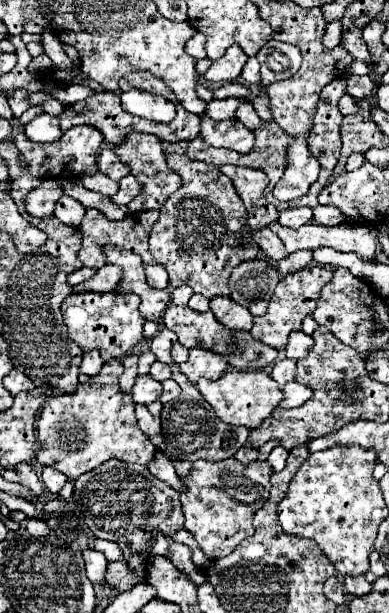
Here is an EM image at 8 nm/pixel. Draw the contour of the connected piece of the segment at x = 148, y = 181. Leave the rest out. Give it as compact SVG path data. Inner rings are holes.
M130 134L116 150L114 150L124 162L130 164L130 174L142 184L140 194L128 204L130 212L140 212L140 210L160 210L164 206L164 202L168 200L168 196L172 192L176 192L182 186L180 176L176 176L176 172L172 172L166 164L166 156L162 150L160 140L154 134Z

